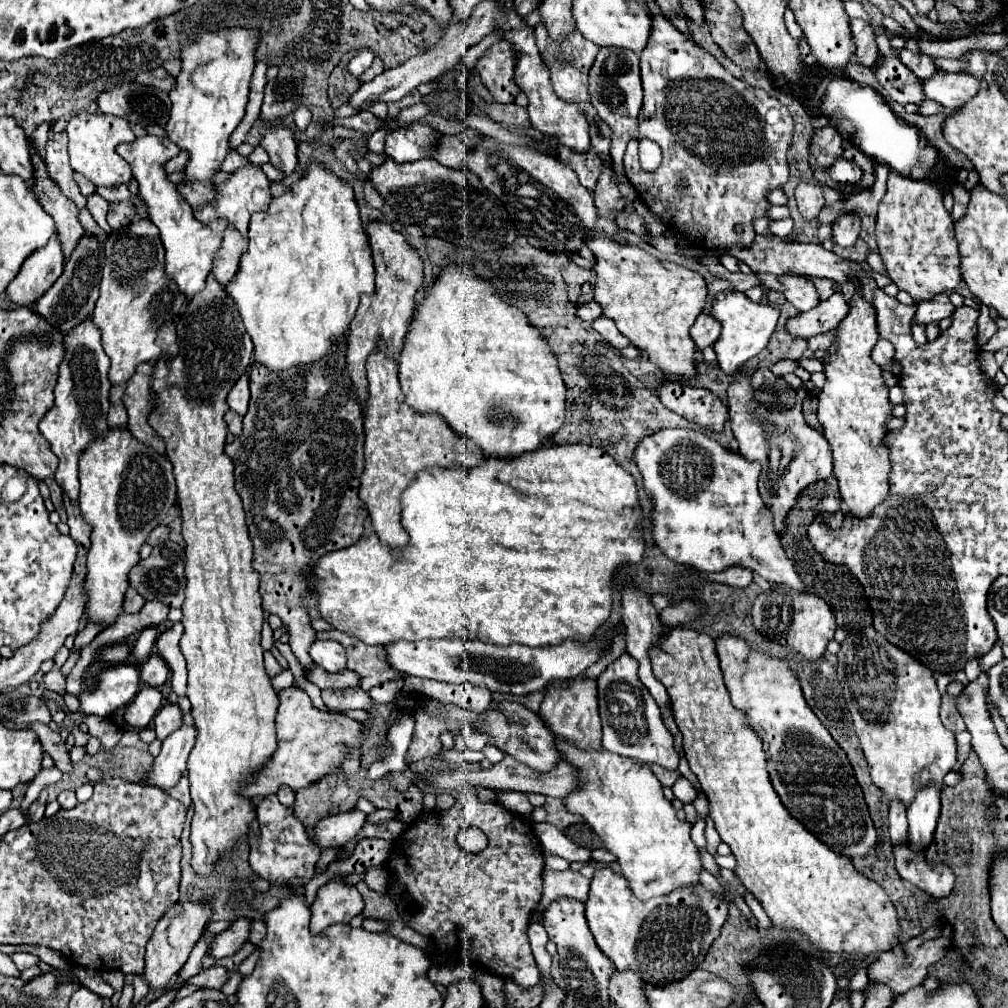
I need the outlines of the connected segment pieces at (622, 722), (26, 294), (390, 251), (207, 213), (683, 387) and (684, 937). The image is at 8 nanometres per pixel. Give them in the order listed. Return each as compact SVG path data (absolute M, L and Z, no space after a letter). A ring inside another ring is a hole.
M628 653L620 655L598 681L598 705L604 729L602 747L616 755L636 759L642 763L656 763L666 769L678 769L678 753L672 747L672 733L666 729L660 707L656 705L650 691L638 679L638 661Z
M54 233L44 247L36 249L22 263L22 269L18 271L14 281L10 281L6 291L12 299L12 303L18 303L22 307L30 307L62 275L64 263L66 263L66 257L64 257L60 241Z
M368 221L366 235L368 235L368 245L374 257L376 291L372 295L360 297L360 305L350 323L348 353L346 353L346 359L348 359L346 367L354 381L354 389L360 397L360 405L364 405L368 397L368 381L366 381L366 369L364 369L368 353L374 349L378 337L382 337L388 347L388 355L398 359L410 317L416 307L414 295L418 287L422 287L422 259L418 251L410 243L406 243L400 231L394 231L386 221Z
M248 163L240 169L236 169L228 181L220 183L220 185L214 185L218 197L208 203L208 205L202 205L198 211L194 211L196 219L202 219L202 223L210 223L218 217L224 217L228 223L236 225L236 229L246 235L248 233L248 221L250 221L250 215L256 213L256 211L262 211L268 207L270 199L272 199L272 193L270 193L270 181L268 177L264 175L262 167L260 165L254 165L254 163Z
M662 381L658 387L658 397L662 401L664 407L672 409L674 413L682 415L688 421L696 421L696 425L710 429L710 431L720 431L728 419L728 407L708 389L704 387L694 387L688 383L680 383L680 381Z
M602 867L594 873L590 883L586 919L596 945L616 969L634 969L644 983L666 985L690 975L702 965L728 917L728 903L730 897L726 893L714 893L700 883L642 901L632 893L620 873L612 867Z

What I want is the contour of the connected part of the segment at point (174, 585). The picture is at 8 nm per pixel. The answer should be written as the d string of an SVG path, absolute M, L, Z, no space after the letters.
M164 541L162 545L156 545L148 559L144 559L138 565L132 567L132 571L128 575L128 583L146 601L156 599L156 601L166 603L168 607L180 607L182 601L184 601L184 587L186 587L186 579L184 579L184 547L176 545L172 541Z

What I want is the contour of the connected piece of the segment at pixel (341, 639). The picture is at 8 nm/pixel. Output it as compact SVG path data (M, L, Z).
M338 629L320 631L316 635L318 639L334 639L346 649L346 669L354 671L360 677L360 687L364 691L370 691L374 685L390 681L394 677L406 677L402 673L394 673L394 669L386 669L386 661L382 661L382 645L368 647L356 637L350 637Z

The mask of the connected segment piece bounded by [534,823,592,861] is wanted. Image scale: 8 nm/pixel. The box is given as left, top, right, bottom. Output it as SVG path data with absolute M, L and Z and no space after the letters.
M536 823L534 825L534 835L536 835L542 849L552 851L552 853L564 857L566 861L590 861L592 859L590 849L574 845L566 835L562 835L550 823Z

